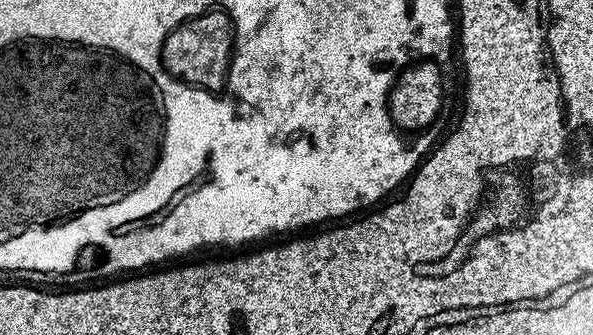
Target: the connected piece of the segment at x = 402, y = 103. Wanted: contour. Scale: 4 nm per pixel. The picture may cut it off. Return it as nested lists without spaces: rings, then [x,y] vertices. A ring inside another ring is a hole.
[[[451,35],[446,40],[446,48],[442,54],[406,55],[403,64],[398,64],[398,76],[390,75],[387,96],[382,96],[382,109],[388,110],[394,127],[409,134],[427,120],[430,124],[438,124],[442,120],[442,72],[450,72],[456,60],[456,40]]]

